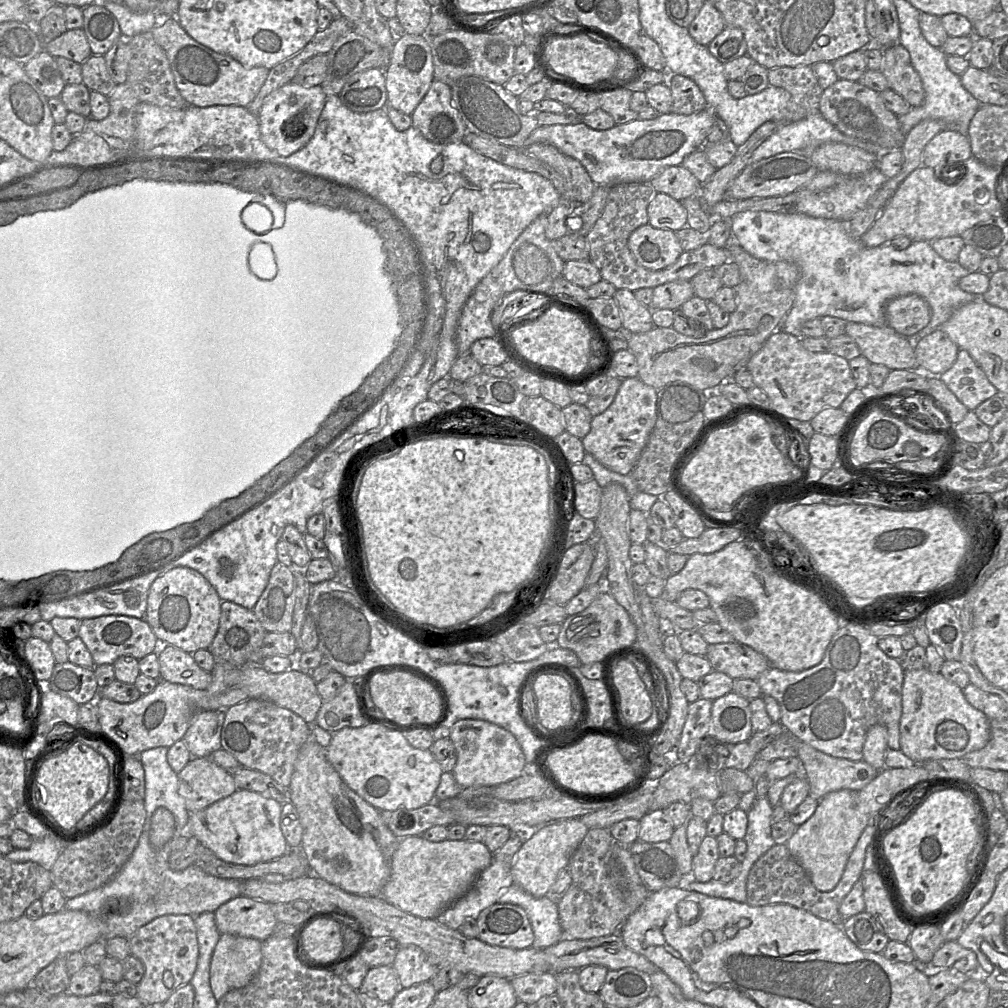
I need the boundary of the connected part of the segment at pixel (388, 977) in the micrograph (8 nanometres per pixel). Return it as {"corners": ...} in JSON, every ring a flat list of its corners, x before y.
{"corners":[[377,966,368,970,359,990,383,1002,391,1002,396,994,403,989,394,968]]}

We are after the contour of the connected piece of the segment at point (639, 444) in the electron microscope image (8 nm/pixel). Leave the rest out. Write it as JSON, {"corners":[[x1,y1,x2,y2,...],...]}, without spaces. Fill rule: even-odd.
{"corners":[[638,377,621,380,613,402,603,413,592,417,590,431,581,440,585,452,604,467,621,475,630,475,656,422,657,390]]}

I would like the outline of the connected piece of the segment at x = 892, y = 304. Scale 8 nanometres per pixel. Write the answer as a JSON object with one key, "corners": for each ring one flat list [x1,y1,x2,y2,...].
{"corners":[[909,294,890,300,885,308,886,325,905,337,912,337,928,325,931,308,919,295]]}

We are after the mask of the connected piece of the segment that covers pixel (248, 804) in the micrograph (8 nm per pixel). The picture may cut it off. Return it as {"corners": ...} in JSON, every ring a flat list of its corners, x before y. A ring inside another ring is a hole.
{"corners":[[237,790,199,812,190,813,187,833,197,838,223,862,252,866,279,858,288,852,289,846,280,827,282,804,257,792]]}

